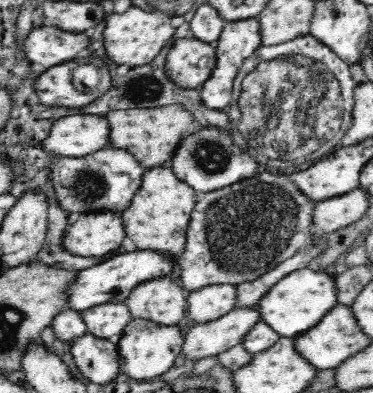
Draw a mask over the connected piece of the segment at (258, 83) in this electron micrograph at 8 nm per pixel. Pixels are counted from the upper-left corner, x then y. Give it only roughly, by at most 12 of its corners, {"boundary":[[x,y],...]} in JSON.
{"boundary":[[312,34],[243,61],[234,145],[298,173],[351,127],[350,65]]}

